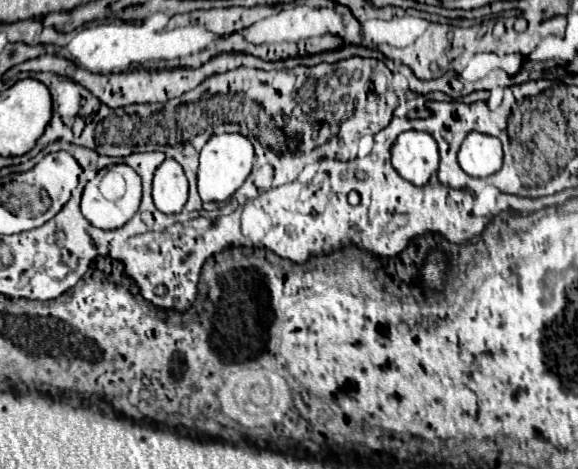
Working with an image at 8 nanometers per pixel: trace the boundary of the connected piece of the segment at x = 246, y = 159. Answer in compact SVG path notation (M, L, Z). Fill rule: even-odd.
M218 134L212 136L200 152L198 170L198 192L204 202L224 202L228 200L248 178L254 162L254 146L242 134Z

